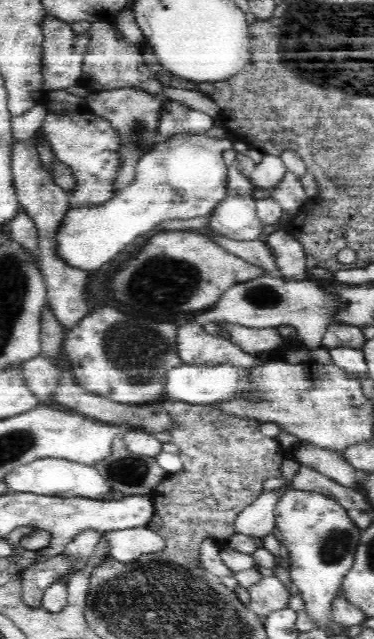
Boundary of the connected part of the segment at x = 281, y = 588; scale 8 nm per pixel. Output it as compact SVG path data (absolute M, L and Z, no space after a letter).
M275 575L263 577L257 584L248 588L249 608L258 615L267 616L270 612L285 608L292 597L283 581Z

